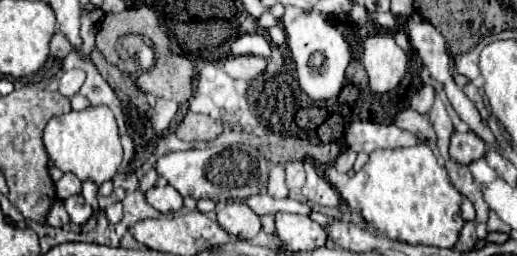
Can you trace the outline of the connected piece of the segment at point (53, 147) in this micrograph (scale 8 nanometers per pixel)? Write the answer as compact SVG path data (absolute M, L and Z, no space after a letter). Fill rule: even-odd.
M92 106L82 112L68 112L54 116L44 128L44 148L56 168L64 174L72 172L80 180L92 180L100 186L106 180L112 180L122 162L122 144L118 136L118 126L114 114L108 106Z

